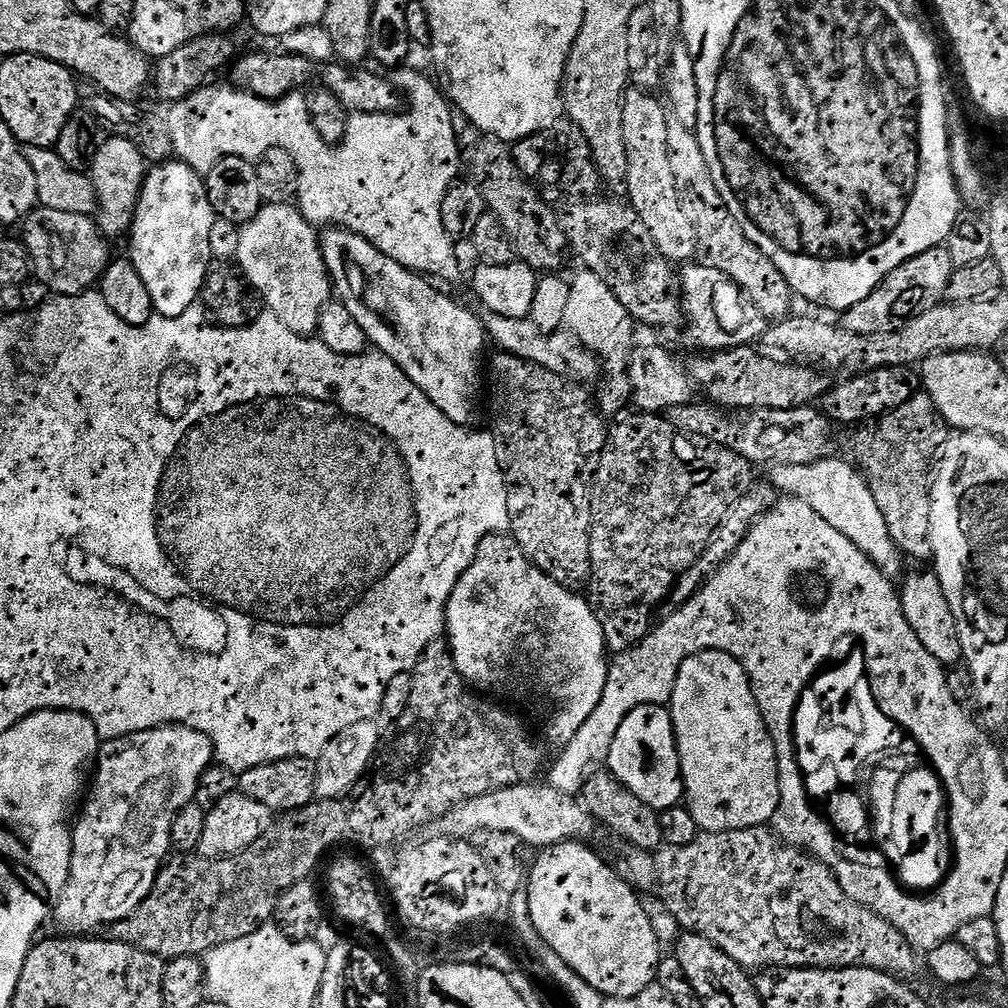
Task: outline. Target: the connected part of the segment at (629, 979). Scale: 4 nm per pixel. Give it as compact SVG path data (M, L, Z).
M567 840L565 844L543 849L537 856L540 857L537 860L535 857L528 874L526 916L546 946L550 946L550 950L554 950L554 954L558 954L558 958L570 966L570 970L574 970L605 998L630 998L653 987L662 951L660 940L656 937L656 928L647 910L640 905L641 897L636 889L618 878L618 874L608 867L600 853L587 843Z

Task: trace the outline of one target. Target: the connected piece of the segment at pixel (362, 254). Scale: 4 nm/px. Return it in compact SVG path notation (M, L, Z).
M335 226L325 232L328 233L325 236L323 233L319 242L328 275L332 277L339 299L347 305L350 314L365 331L371 347L389 356L406 373L410 382L414 382L414 386L418 386L418 390L422 390L422 394L426 394L426 398L434 402L434 406L438 406L446 418L450 418L450 422L461 426L471 425L472 415L476 412L476 395L482 392L482 361L485 359L486 345L486 328L482 320L458 301L451 300L446 293L439 292L431 279L402 267L394 258L382 254L382 250L375 248L366 238Z

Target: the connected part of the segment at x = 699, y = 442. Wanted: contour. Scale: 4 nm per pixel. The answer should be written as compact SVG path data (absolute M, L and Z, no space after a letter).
M625 415L615 421L617 424L613 428L611 425L607 429L604 450L601 452L601 464L597 466L596 484L593 486L595 501L592 509L592 537L590 538L590 558L592 559L590 589L592 588L593 596L590 596L590 603L596 611L596 617L604 631L605 645L616 654L626 652L629 648L635 648L648 635L654 624L652 615L655 614L656 607L663 600L667 601L671 597L672 590L680 581L681 576L690 571L700 561L701 554L706 550L708 543L712 541L712 535L716 533L728 511L747 494L748 489L754 483L754 477L752 477L754 464L735 453L734 450L723 448L722 445L718 445L706 437L689 435L687 432L680 431L663 415L635 415Z

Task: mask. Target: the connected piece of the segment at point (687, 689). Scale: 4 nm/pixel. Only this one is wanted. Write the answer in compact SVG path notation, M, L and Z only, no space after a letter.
M706 652L686 658L676 675L670 711L680 755L680 773L684 779L684 800L701 833L767 825L780 805L780 771L776 744L764 725L744 667L725 652Z

